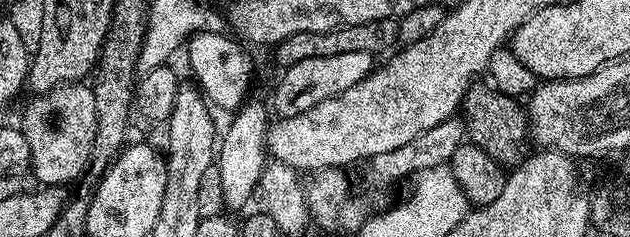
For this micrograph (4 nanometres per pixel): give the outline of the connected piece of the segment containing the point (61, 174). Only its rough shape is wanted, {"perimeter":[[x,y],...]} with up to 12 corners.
{"perimeter":[[95,91],[32,97],[21,129],[30,173],[63,188],[91,161]]}

